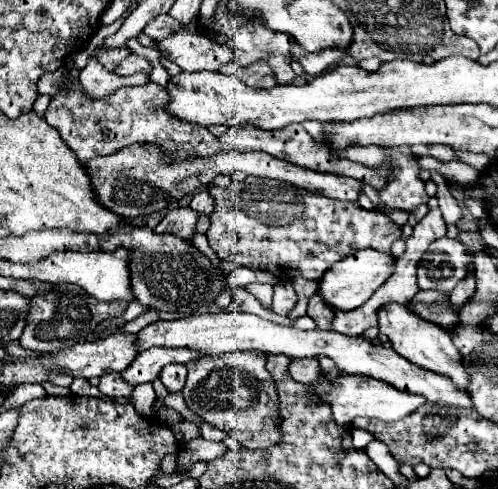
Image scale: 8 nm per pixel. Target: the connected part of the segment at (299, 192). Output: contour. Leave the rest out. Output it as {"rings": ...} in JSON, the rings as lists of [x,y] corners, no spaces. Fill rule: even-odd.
{"rings":[[[246,177],[242,183],[234,183],[230,189],[220,189],[216,185],[210,185],[210,193],[214,197],[214,211],[210,215],[212,223],[210,223],[210,229],[206,233],[208,241],[210,241],[210,247],[214,249],[214,253],[222,259],[230,259],[238,265],[244,265],[244,267],[250,267],[250,269],[262,269],[262,271],[270,271],[270,273],[284,273],[282,277],[276,275],[278,279],[284,279],[284,277],[294,277],[294,273],[300,273],[304,275],[306,279],[314,279],[318,281],[324,271],[328,271],[336,261],[342,261],[344,257],[348,257],[350,253],[354,251],[360,251],[360,249],[374,249],[374,251],[380,251],[380,253],[390,253],[390,245],[402,237],[402,225],[396,225],[392,221],[392,217],[386,213],[386,211],[368,211],[364,207],[360,207],[358,203],[352,203],[352,201],[336,201],[336,199],[330,199],[330,197],[324,197],[324,195],[316,195],[316,193],[308,193],[304,189],[294,189],[294,185],[288,185],[288,183],[280,183],[280,181],[272,181],[272,179],[258,179],[258,177]]]}

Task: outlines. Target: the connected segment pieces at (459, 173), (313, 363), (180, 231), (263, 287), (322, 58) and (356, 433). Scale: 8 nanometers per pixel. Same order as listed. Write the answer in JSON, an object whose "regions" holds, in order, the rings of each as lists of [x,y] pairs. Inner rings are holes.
{"regions":[[[[422,157],[420,161],[422,169],[428,171],[438,171],[444,179],[448,179],[450,183],[458,183],[458,185],[466,185],[466,183],[474,183],[480,179],[482,171],[478,171],[476,167],[464,163],[464,161],[438,161],[434,157]]],[[[292,359],[290,371],[292,371],[292,377],[296,381],[306,383],[306,385],[316,383],[320,379],[320,375],[322,375],[322,369],[320,369],[316,359]]],[[[178,207],[168,211],[162,221],[156,225],[156,233],[174,233],[178,237],[186,237],[192,239],[192,233],[196,229],[196,221],[198,221],[198,213],[192,211],[190,207]]],[[[256,282],[246,285],[245,289],[255,296],[261,304],[265,304],[265,302],[267,302],[267,291],[273,291],[273,286],[270,284],[260,284]]],[[[298,45],[292,47],[292,57],[296,57],[304,71],[308,75],[320,75],[324,73],[328,67],[340,63],[340,59],[348,53],[348,49],[340,49],[340,47],[334,47],[334,49],[322,49],[322,51],[316,51],[316,53],[308,53],[304,49],[300,49]]],[[[352,429],[352,443],[356,445],[356,449],[364,449],[370,441],[372,441],[374,437],[368,433],[368,431],[364,431],[364,429]]]]}

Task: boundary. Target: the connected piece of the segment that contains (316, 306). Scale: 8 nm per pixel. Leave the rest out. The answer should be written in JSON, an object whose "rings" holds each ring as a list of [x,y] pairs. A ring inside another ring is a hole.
{"rings":[[[316,295],[310,297],[308,317],[312,317],[316,321],[316,327],[318,329],[332,329],[334,311],[328,309],[328,305],[324,305],[324,301],[320,301],[320,297],[316,297]]]}

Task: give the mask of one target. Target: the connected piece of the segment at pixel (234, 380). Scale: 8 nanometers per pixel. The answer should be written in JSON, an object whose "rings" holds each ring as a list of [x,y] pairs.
{"rings":[[[234,351],[216,357],[198,357],[186,363],[188,379],[182,389],[190,411],[210,425],[230,433],[242,447],[266,449],[282,437],[278,415],[278,393],[260,351]]]}

